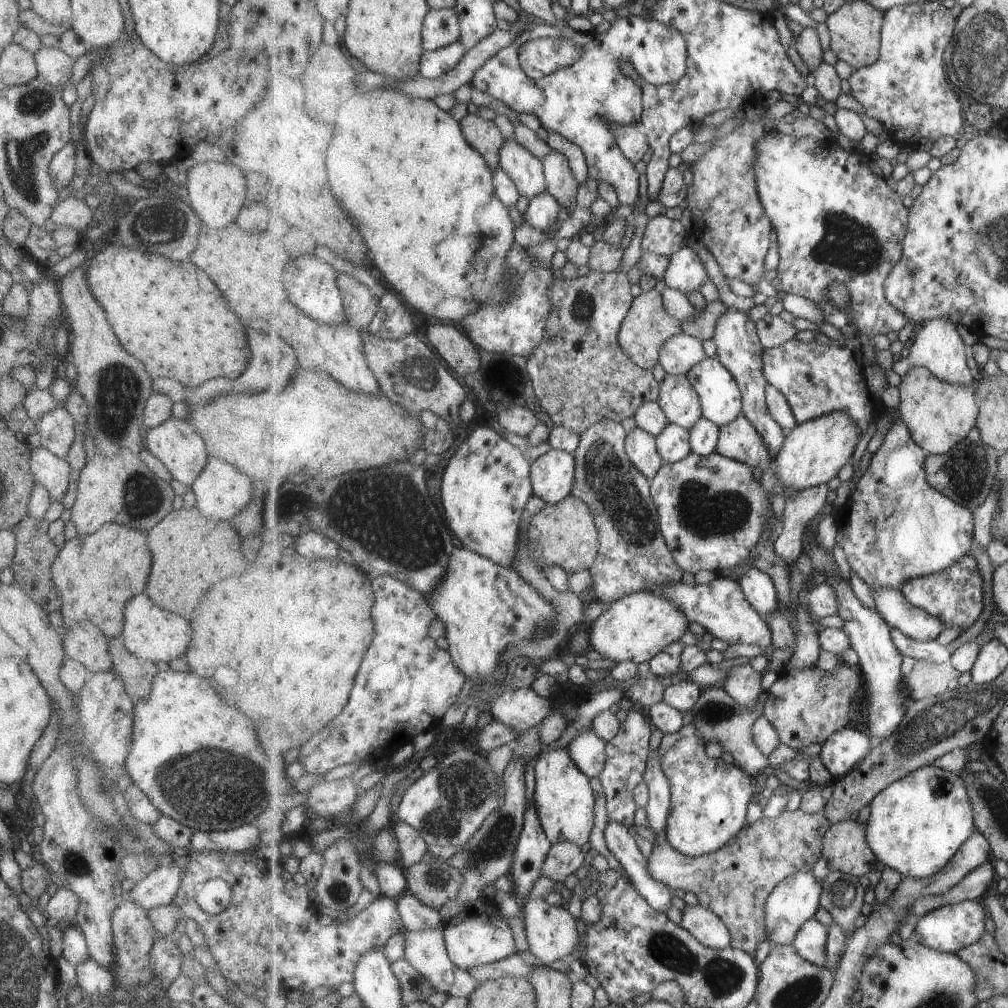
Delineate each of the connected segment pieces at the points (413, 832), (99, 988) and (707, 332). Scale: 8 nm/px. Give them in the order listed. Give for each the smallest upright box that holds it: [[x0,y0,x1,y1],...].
[[392,819,429,868],[74,957,115,996],[683,299,727,341]]

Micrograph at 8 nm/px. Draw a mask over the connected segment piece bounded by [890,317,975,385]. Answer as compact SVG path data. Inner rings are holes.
M946 318L933 319L926 322L918 329L914 336L914 341L908 351L901 354L901 358L893 362L890 370L905 377L913 367L927 367L931 372L946 383L952 385L971 385L975 384L973 372L967 364L967 346L957 330L957 324Z

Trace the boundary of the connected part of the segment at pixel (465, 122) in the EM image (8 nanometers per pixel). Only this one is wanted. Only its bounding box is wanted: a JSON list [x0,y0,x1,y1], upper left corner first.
[460,113,506,172]

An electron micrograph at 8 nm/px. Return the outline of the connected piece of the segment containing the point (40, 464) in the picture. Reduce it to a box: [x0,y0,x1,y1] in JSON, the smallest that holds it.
[28,446,71,502]

